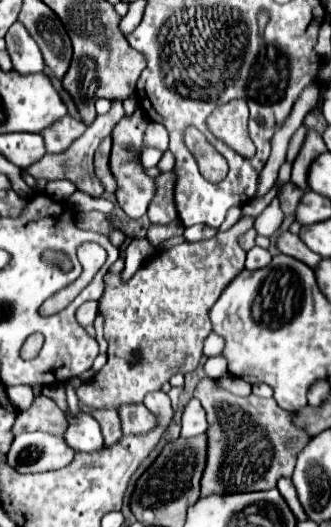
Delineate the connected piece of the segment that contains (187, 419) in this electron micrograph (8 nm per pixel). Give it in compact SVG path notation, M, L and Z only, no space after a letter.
M192 398L186 405L182 414L182 437L194 437L206 433L208 421L201 403Z

